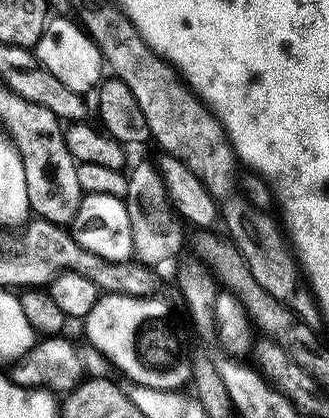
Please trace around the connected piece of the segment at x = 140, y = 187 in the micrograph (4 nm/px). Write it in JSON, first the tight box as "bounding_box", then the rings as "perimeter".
{"bounding_box":[124,163,185,269],"perimeter":[[[140,163],[133,171],[127,172],[128,188],[124,194],[124,204],[130,213],[130,237],[132,238],[132,254],[135,262],[147,265],[153,269],[159,268],[159,263],[168,263],[180,250],[185,250],[185,228],[172,210],[172,204],[168,201],[168,190],[164,188],[164,182],[160,172],[155,166],[148,163]]]}

